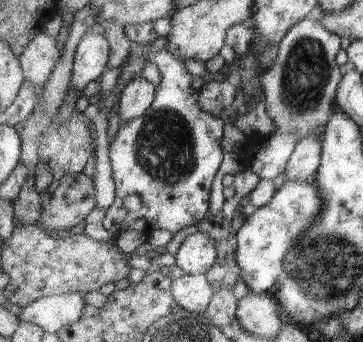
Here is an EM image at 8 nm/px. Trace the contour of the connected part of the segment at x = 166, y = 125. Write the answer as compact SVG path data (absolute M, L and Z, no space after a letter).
M135 43L130 55L138 55L148 62L154 62L160 70L161 82L157 86L153 105L146 114L130 122L120 123L115 139L111 142L110 158L117 197L107 210L102 224L115 237L125 230L138 230L147 236L158 229L178 234L188 226L200 224L210 212L212 182L224 160L220 144L224 136L225 120L199 105L200 90L196 90L196 78L189 73L184 60L174 56L167 48L158 50L154 44Z

